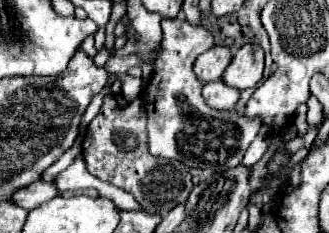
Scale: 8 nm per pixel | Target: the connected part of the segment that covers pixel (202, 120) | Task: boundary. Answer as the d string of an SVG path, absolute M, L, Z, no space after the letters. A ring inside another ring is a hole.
M165 18L163 44L155 60L155 70L145 86L141 102L147 112L149 152L159 158L181 160L185 166L225 170L235 168L243 160L245 150L255 140L261 124L259 120L247 120L237 112L213 112L207 108L201 96L201 82L193 72L193 62L199 54L213 48L213 36L203 26L193 26L185 18Z

